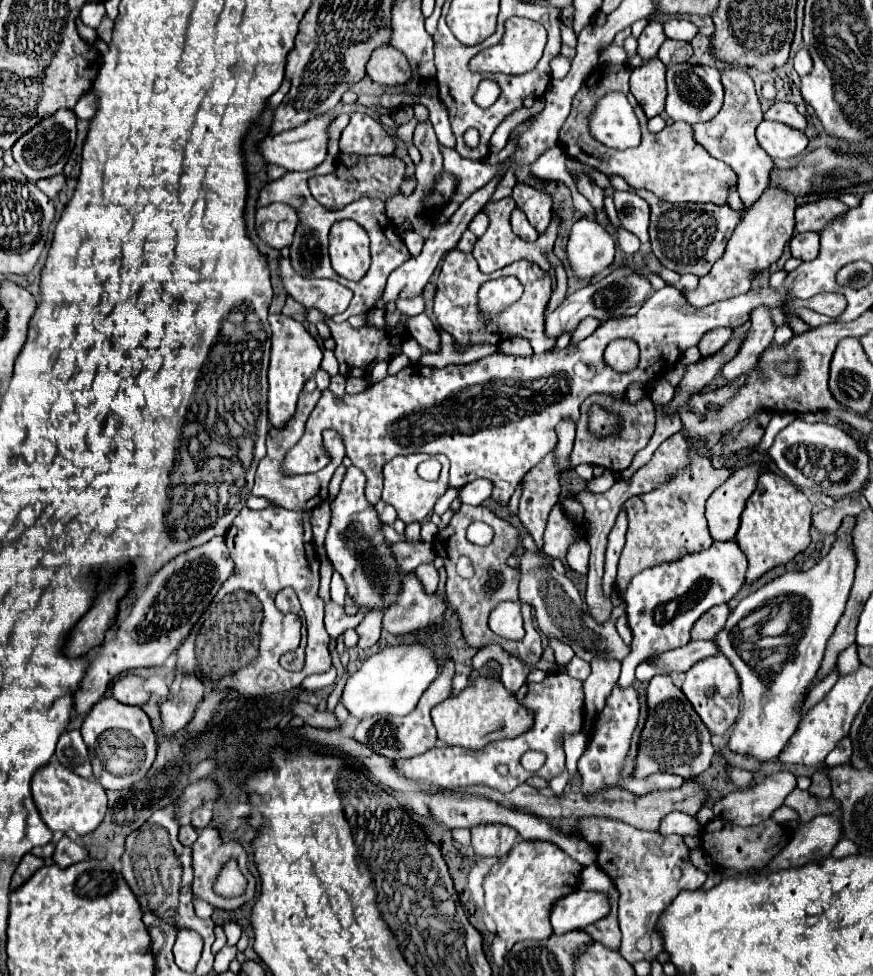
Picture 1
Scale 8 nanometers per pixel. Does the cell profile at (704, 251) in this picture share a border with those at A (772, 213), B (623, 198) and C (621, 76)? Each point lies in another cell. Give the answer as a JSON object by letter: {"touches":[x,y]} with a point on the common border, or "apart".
{"A":{"touches":[724,249]},"B":{"touches":[649,209]},"C":{"touches":[678,202]}}

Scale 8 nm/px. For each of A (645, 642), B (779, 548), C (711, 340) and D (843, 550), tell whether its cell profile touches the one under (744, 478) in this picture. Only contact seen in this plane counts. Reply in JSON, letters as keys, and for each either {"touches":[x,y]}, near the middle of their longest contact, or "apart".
{"A":{"touches":[723,540]},"B":{"touches":[745,504]},"C":"apart","D":"apart"}

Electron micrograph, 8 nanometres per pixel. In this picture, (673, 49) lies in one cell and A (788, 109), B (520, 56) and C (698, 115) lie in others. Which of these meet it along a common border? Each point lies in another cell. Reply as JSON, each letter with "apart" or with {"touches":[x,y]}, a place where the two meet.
{"A":"apart","B":"apart","C":{"touches":[677,63]}}

